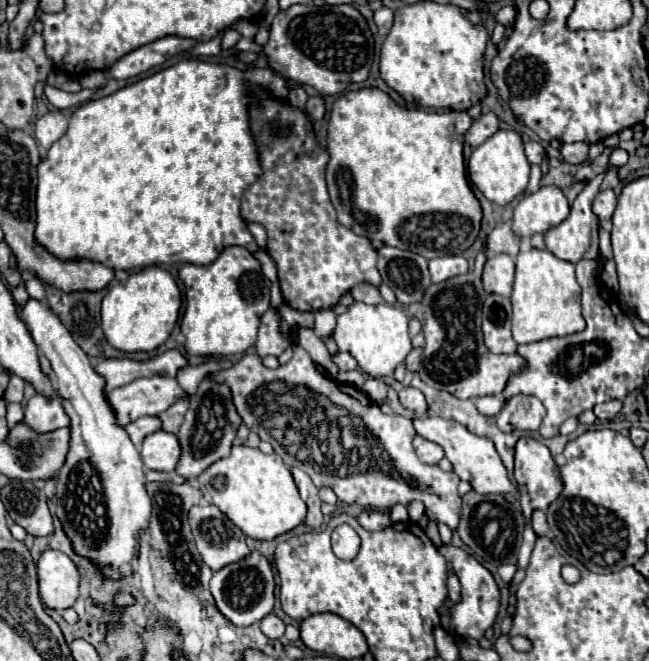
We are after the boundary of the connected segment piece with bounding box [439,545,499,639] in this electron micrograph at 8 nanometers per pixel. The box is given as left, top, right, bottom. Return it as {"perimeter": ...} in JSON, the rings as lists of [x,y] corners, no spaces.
{"perimeter":[[[441,545],[439,551],[447,561],[451,561],[453,571],[459,577],[459,583],[461,583],[461,601],[457,605],[453,605],[453,609],[451,609],[451,627],[449,627],[449,631],[455,637],[481,639],[485,635],[485,631],[497,619],[497,613],[499,613],[499,587],[497,587],[493,575],[475,557],[471,557],[467,551],[463,551],[455,545]]]}

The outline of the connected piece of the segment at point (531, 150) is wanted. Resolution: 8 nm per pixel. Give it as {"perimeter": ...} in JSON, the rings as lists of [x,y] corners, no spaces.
{"perimeter":[[[529,141],[529,143],[525,143],[525,155],[527,155],[529,163],[541,165],[541,161],[545,157],[545,149],[537,141]]]}

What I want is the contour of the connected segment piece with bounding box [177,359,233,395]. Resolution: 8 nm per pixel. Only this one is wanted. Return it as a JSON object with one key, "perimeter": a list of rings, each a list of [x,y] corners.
{"perimeter":[[[219,359],[219,363],[203,363],[199,367],[181,367],[179,373],[177,373],[177,383],[181,385],[181,389],[187,395],[195,395],[199,383],[205,379],[205,375],[209,371],[221,371],[221,369],[227,369],[231,365],[233,363],[227,361],[227,359]]]}

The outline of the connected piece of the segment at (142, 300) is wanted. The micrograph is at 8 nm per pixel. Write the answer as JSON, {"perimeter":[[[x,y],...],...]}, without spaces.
{"perimeter":[[[145,267],[141,273],[131,273],[125,281],[113,283],[103,297],[101,325],[107,341],[119,351],[153,351],[171,335],[181,307],[181,293],[173,275],[159,267]]]}

